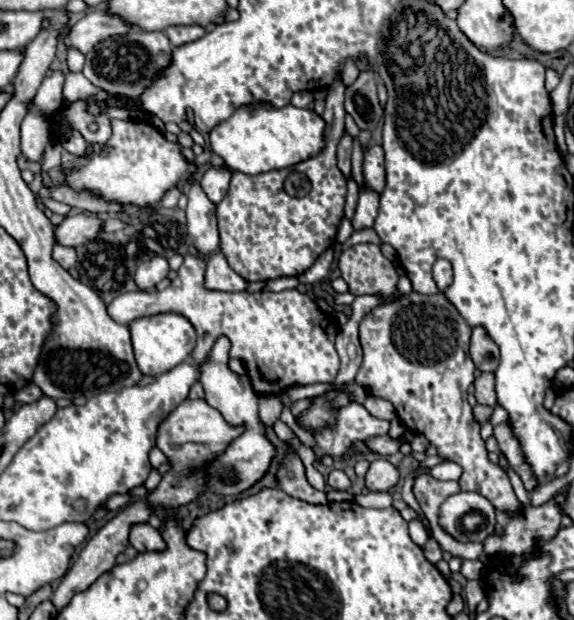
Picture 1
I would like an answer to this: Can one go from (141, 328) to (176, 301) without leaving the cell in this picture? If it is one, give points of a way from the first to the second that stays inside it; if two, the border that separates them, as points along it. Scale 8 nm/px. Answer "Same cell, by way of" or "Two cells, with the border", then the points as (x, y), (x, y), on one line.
Two cells, with the border (128, 326), (132, 321), (142, 317), (151, 317), (152, 315), (167, 312), (177, 313), (178, 315), (183, 315), (192, 323), (197, 336)

